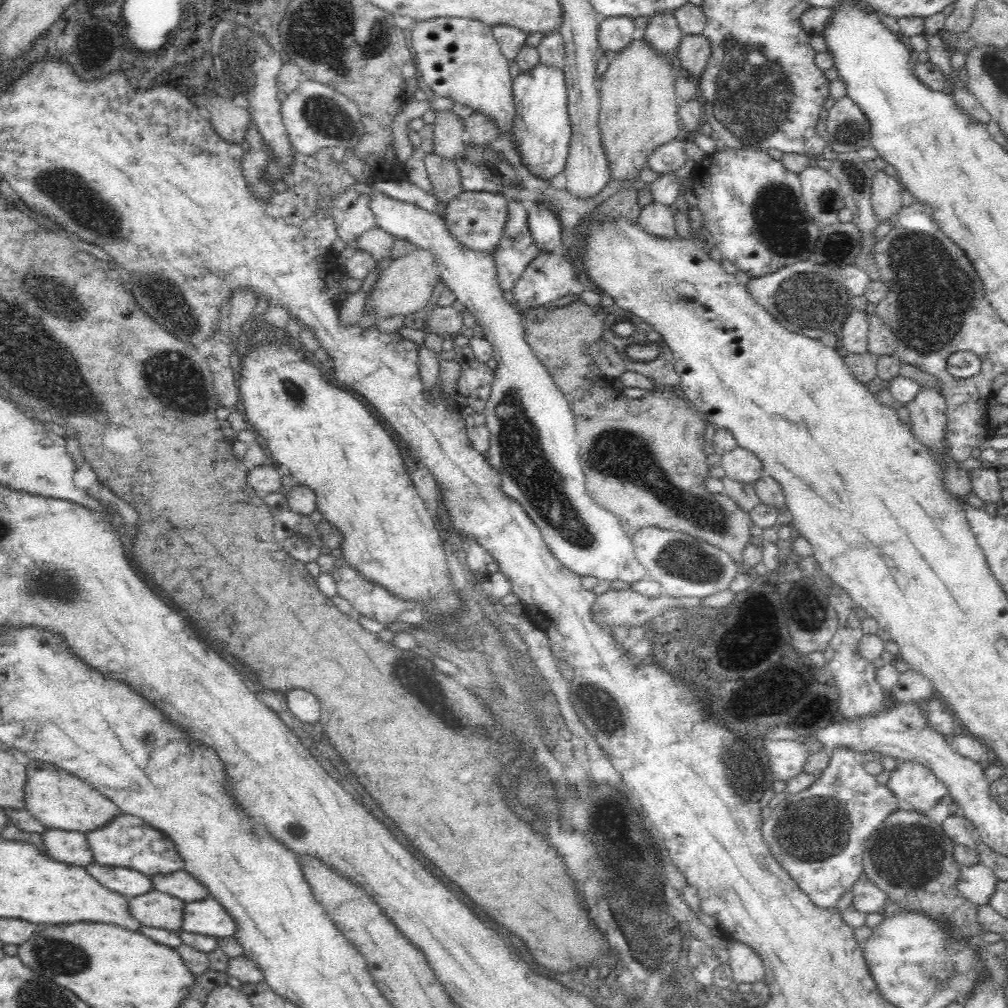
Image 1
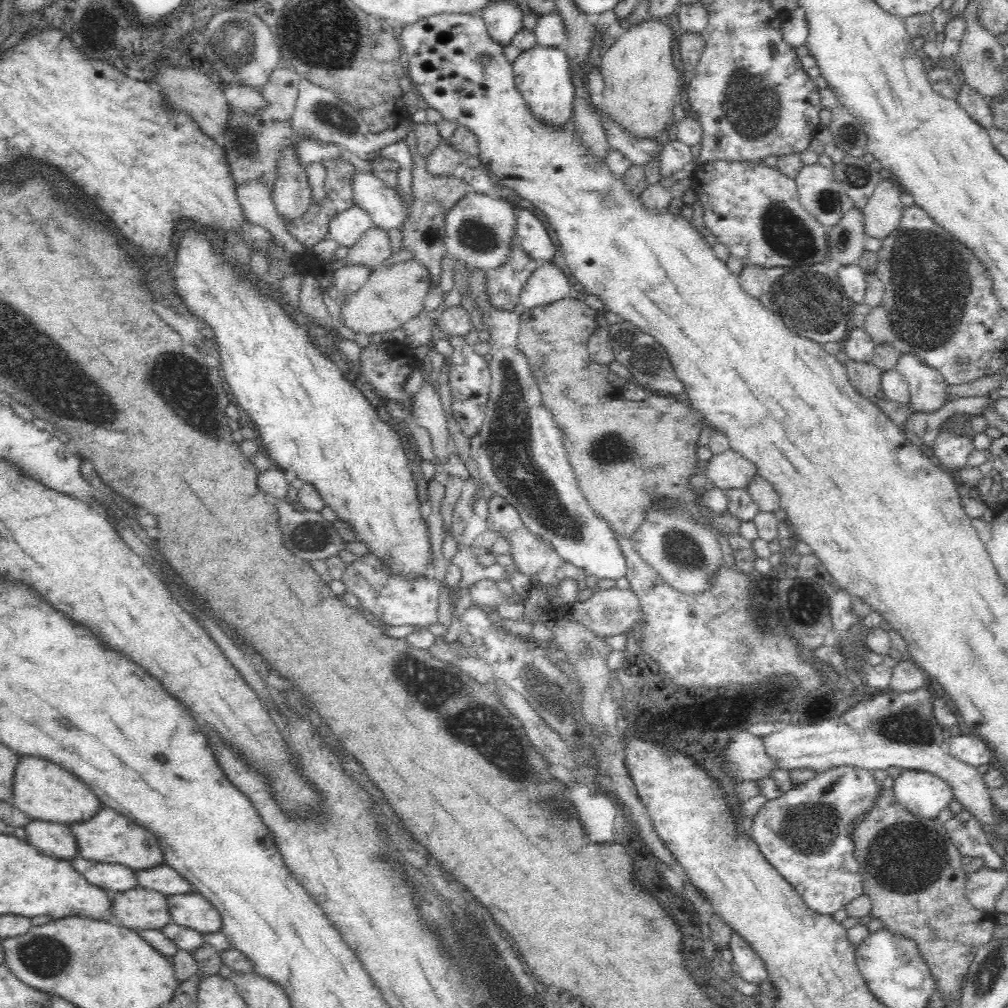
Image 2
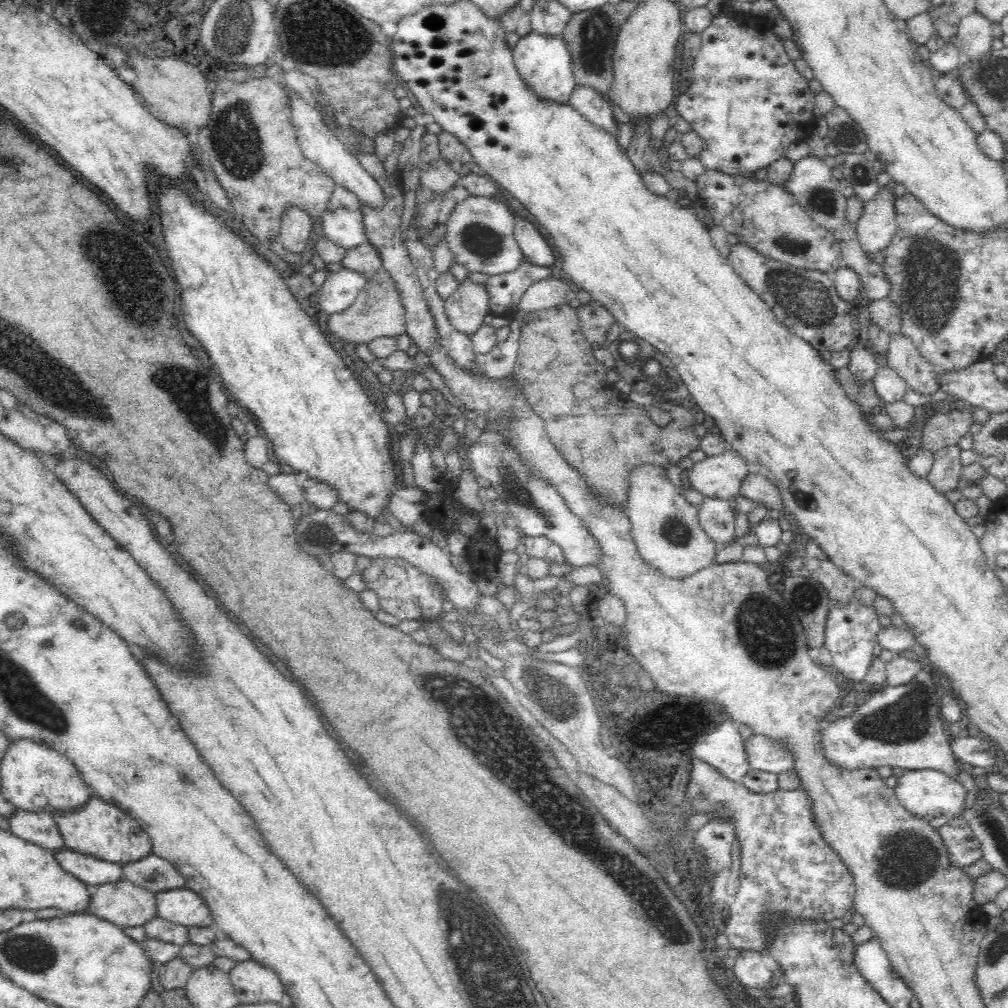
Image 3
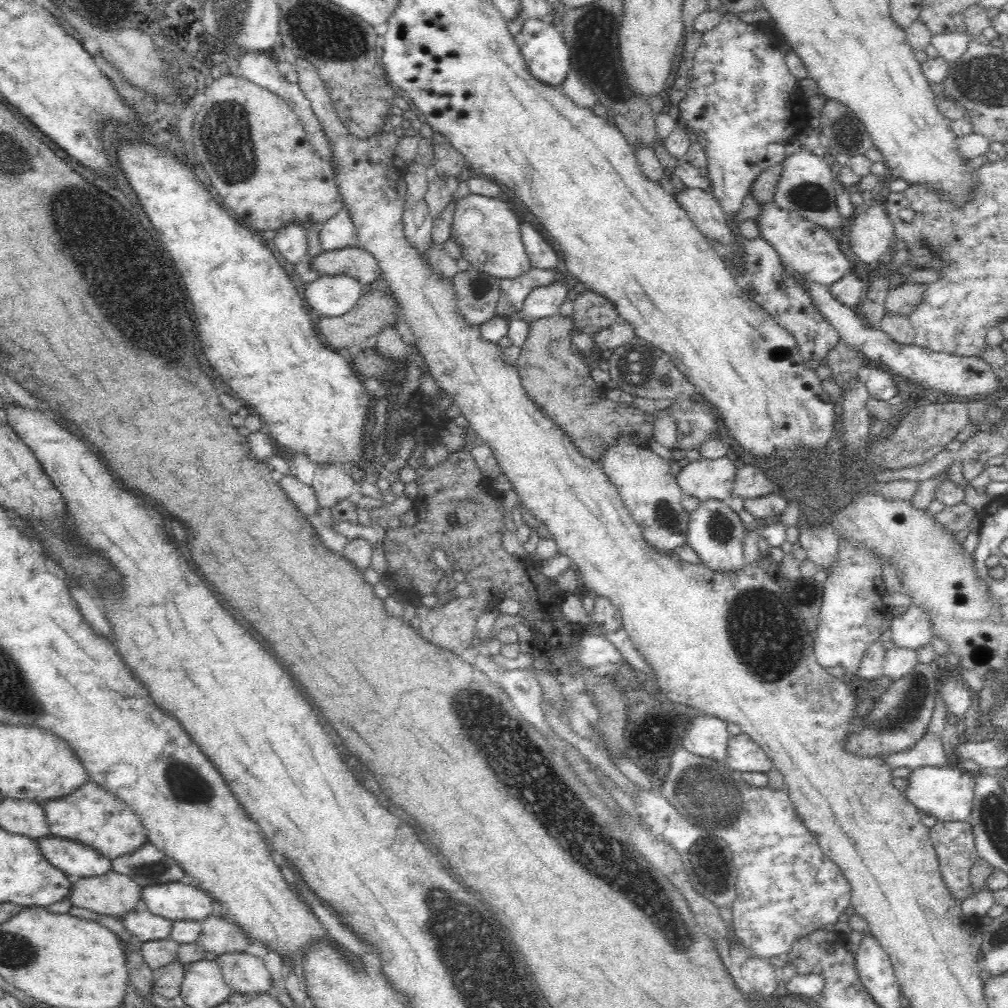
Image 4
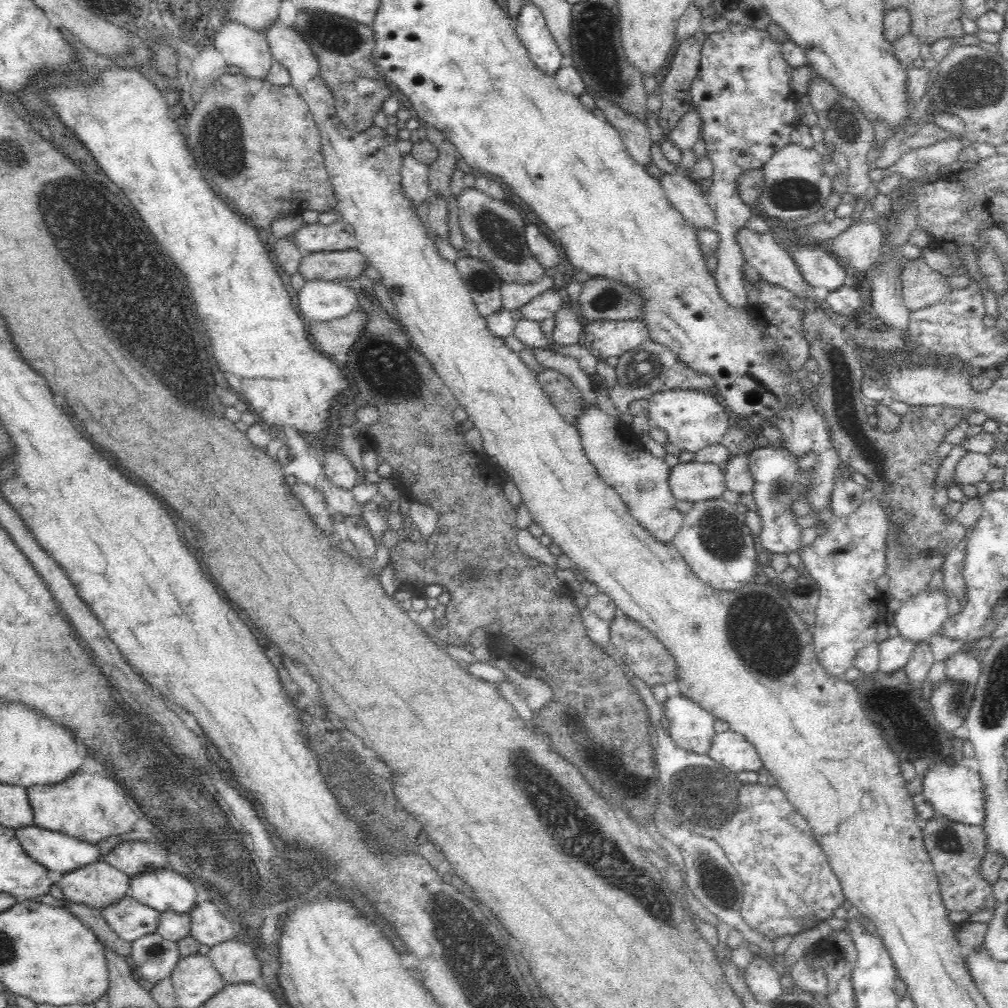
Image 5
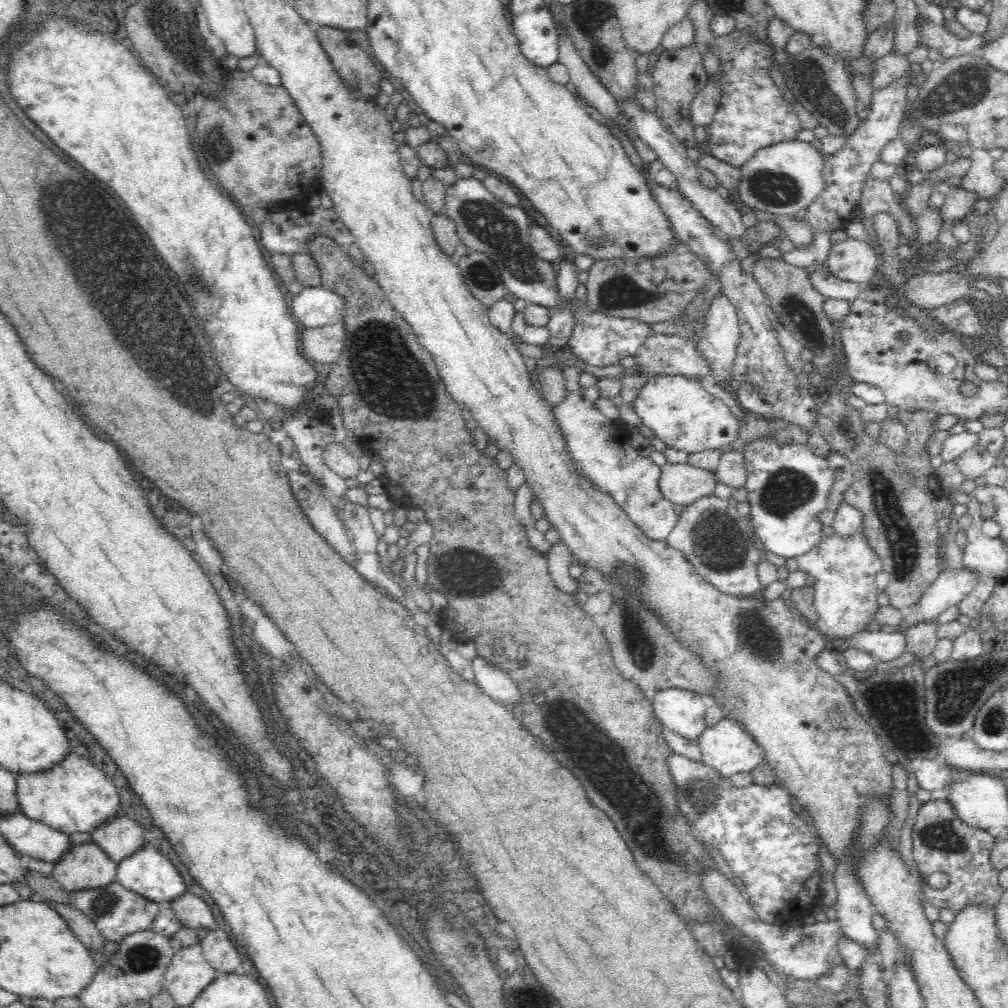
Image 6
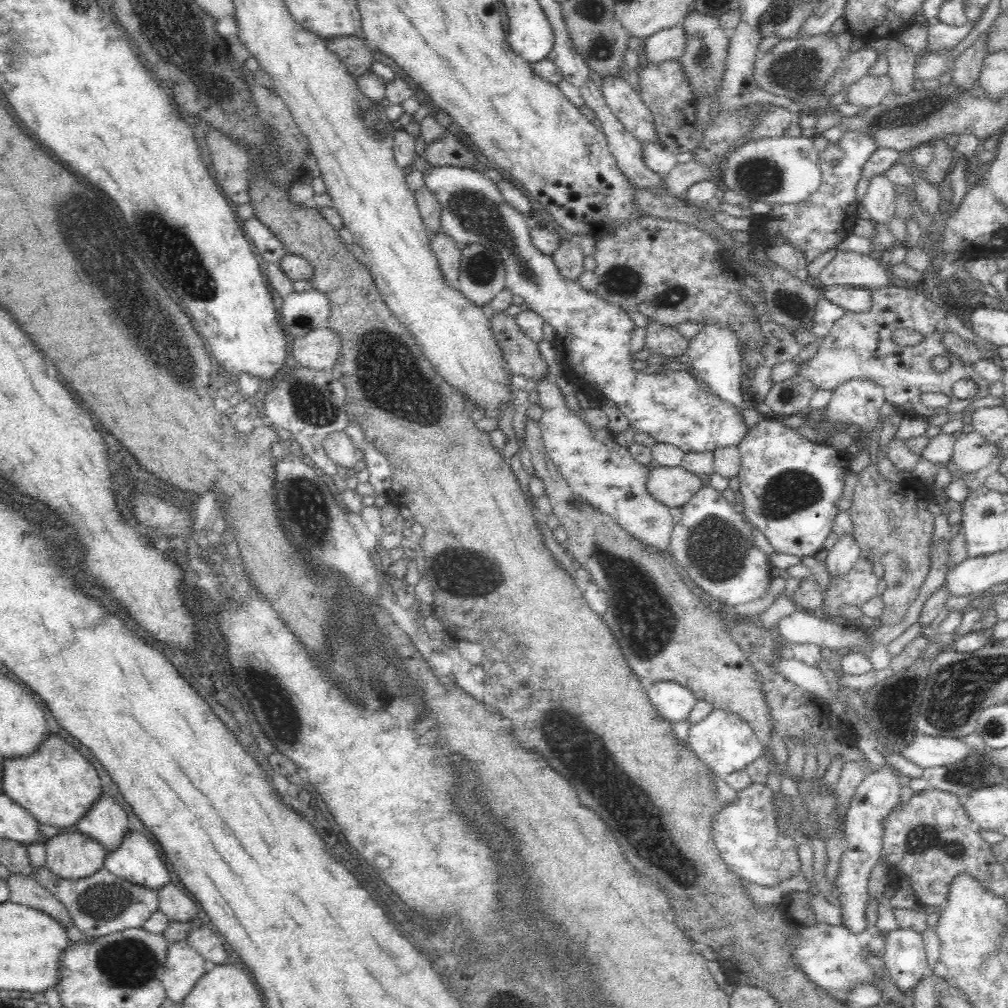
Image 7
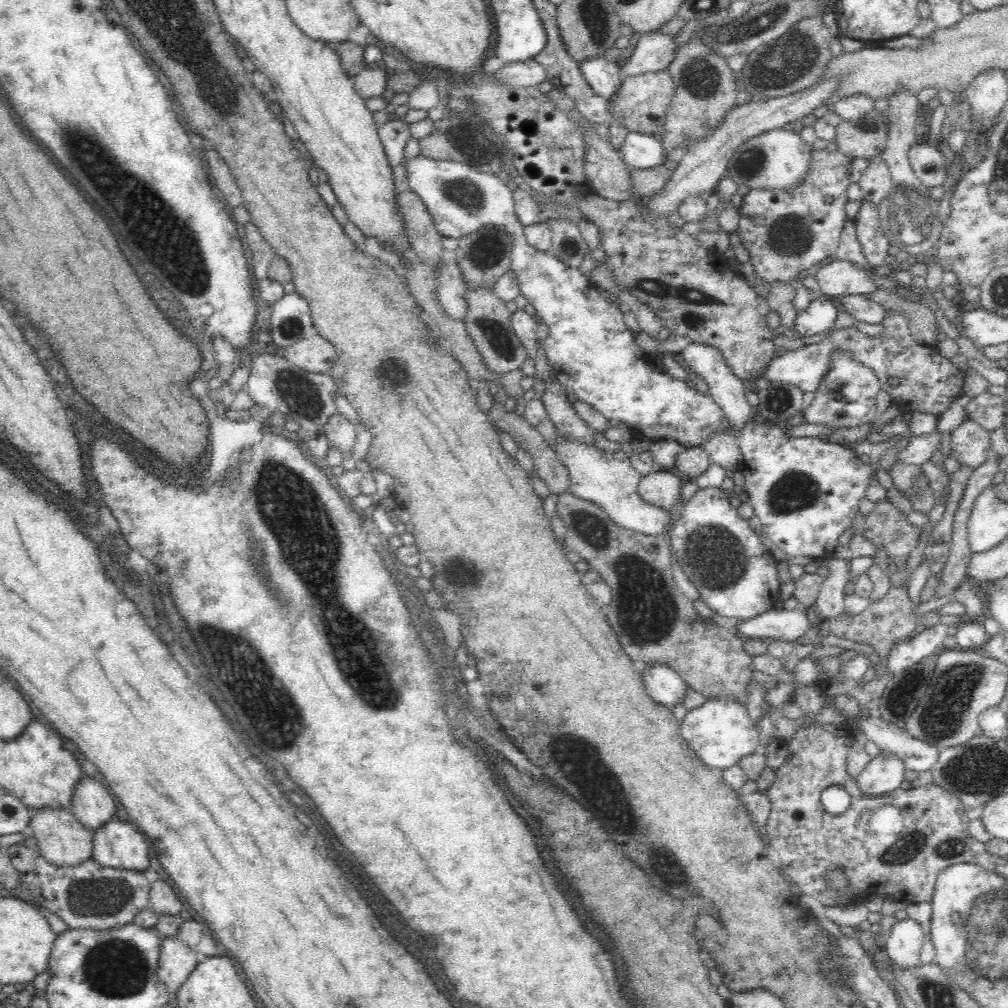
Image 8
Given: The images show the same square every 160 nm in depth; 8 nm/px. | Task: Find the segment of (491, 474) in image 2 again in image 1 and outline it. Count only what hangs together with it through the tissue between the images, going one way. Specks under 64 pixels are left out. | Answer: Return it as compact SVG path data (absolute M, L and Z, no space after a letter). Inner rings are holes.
M374 190L370 209L376 217L376 224L393 237L404 239L416 248L429 250L437 258L440 277L454 297L473 314L477 325L482 327L484 338L494 347L494 379L491 396L486 402L486 425L490 427L490 446L486 459L494 469L500 471L501 485L506 495L518 501L530 518L536 523L541 537L553 555L578 576L594 576L600 580L640 582L647 578L647 570L639 563L633 551L633 542L625 534L616 515L596 503L586 492L586 478L582 470L579 446L576 442L575 418L565 395L554 383L552 375L538 360L531 346L526 342L521 313L516 312L503 298L497 280L493 251L479 252L460 244L448 227L443 215L420 208L414 203L396 200Z

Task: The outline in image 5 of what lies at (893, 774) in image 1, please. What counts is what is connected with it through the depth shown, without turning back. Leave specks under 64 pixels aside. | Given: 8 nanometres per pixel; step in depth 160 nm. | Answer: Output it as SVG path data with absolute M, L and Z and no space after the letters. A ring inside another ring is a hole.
M938 758L937 763L922 774L921 786L922 798L932 806L935 816L952 822L981 826L984 816L984 795L976 772L971 772L961 765L944 764Z

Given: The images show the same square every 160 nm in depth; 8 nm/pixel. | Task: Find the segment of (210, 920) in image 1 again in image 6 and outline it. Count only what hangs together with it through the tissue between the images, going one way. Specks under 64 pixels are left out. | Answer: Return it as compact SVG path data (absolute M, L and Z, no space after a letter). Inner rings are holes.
M150 842L142 850L138 850L134 856L129 856L126 861L118 863L117 882L130 892L161 906L176 902L182 894L186 894L186 884L182 874Z

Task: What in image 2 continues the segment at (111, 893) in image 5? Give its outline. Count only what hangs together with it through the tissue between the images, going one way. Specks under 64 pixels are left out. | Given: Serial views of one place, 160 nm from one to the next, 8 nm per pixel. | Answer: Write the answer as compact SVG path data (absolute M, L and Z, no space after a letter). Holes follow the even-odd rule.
M142 886L112 898L115 921L133 930L162 929L172 923L168 896Z

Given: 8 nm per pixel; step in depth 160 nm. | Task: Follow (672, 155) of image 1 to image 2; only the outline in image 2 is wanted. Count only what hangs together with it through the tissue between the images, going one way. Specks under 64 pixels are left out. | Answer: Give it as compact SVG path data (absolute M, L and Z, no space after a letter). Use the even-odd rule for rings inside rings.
M602 116L602 125L606 129L606 137L610 141L610 148L622 151L624 156L630 160L630 164L644 166L652 160L660 159L664 152L664 140L631 138L615 124L609 124Z

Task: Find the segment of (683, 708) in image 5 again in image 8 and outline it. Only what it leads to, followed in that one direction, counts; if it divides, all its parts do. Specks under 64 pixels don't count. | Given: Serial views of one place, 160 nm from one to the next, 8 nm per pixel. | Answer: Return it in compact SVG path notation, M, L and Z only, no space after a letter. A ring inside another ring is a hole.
M657 663L650 664L650 667L641 667L640 675L644 688L652 700L669 708L682 702L688 686L667 664Z

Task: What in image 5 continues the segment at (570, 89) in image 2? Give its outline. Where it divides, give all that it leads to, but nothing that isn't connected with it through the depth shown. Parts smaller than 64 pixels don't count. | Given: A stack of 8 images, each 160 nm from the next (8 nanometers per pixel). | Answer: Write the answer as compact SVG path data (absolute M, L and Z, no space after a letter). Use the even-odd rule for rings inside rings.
M526 2L517 19L515 33L526 47L532 63L543 74L553 77L567 59L553 39L543 12L531 2Z

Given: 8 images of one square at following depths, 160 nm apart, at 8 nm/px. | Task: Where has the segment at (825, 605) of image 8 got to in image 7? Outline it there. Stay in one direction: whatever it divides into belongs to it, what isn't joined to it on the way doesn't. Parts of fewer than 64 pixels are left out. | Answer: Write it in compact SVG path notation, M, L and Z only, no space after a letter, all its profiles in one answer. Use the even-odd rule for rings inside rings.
M839 536L839 540L822 558L830 578L843 577L852 570L854 564L861 556L861 548L853 536Z

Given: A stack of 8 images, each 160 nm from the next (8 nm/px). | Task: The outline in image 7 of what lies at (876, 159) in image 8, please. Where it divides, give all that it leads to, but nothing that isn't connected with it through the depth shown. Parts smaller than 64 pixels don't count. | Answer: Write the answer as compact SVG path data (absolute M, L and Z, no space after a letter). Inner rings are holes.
M883 173L870 178L861 204L870 214L869 220L887 224L894 218L896 190L893 182Z

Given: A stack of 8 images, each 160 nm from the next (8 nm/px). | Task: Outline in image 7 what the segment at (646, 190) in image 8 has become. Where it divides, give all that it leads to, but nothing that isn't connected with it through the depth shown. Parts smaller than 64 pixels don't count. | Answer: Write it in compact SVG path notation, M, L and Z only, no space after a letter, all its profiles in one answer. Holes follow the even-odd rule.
M696 161L686 163L676 163L670 172L666 172L662 177L664 192L668 195L676 194L683 196L689 186L702 181L719 181L721 169L704 167Z

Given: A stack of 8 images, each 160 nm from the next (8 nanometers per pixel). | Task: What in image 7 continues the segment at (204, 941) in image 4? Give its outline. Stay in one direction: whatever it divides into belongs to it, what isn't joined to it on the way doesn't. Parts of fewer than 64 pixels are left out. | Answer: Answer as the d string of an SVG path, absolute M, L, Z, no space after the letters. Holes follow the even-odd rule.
M172 883L164 884L156 890L158 895L158 909L160 909L169 920L189 922L191 918L199 916L196 913L196 903L191 895L184 894Z

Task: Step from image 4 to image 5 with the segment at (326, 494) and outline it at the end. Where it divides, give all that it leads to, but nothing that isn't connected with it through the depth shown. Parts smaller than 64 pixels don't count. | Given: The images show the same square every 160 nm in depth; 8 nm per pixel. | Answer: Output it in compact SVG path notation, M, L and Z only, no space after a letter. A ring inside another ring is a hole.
M328 449L323 454L322 468L326 482L351 491L356 486L357 470L341 451Z

